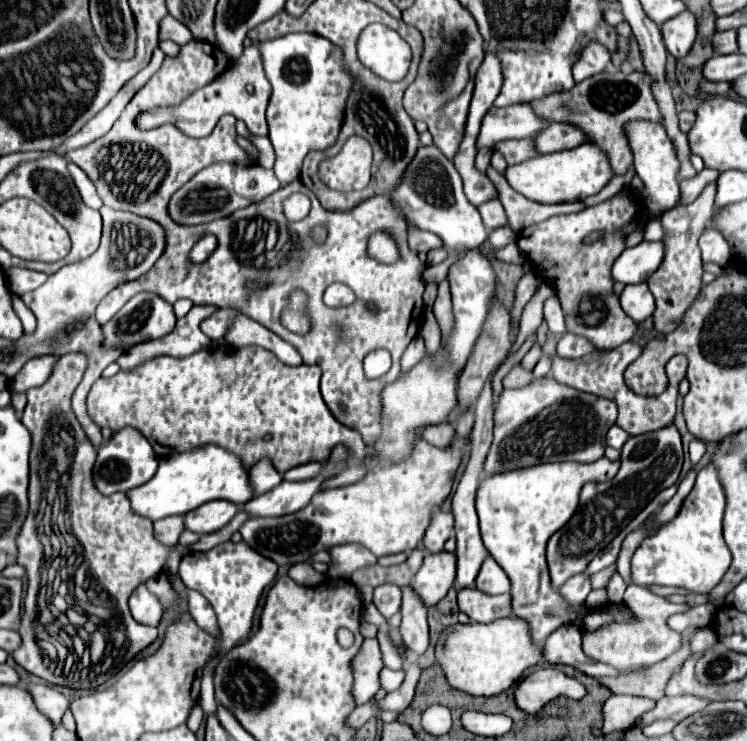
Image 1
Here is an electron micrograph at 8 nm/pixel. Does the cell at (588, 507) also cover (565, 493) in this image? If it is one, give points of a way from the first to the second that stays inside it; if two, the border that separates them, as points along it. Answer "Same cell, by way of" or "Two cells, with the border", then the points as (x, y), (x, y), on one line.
Two cells, with the border (547, 546), (549, 538), (557, 530), (563, 528), (576, 512), (582, 487), (589, 482), (606, 482), (614, 478), (619, 471), (620, 463)

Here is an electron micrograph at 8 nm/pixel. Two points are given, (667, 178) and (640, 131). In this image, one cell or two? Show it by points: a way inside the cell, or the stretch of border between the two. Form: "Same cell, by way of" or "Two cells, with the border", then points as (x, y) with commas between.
Same cell, by way of (659, 174)

